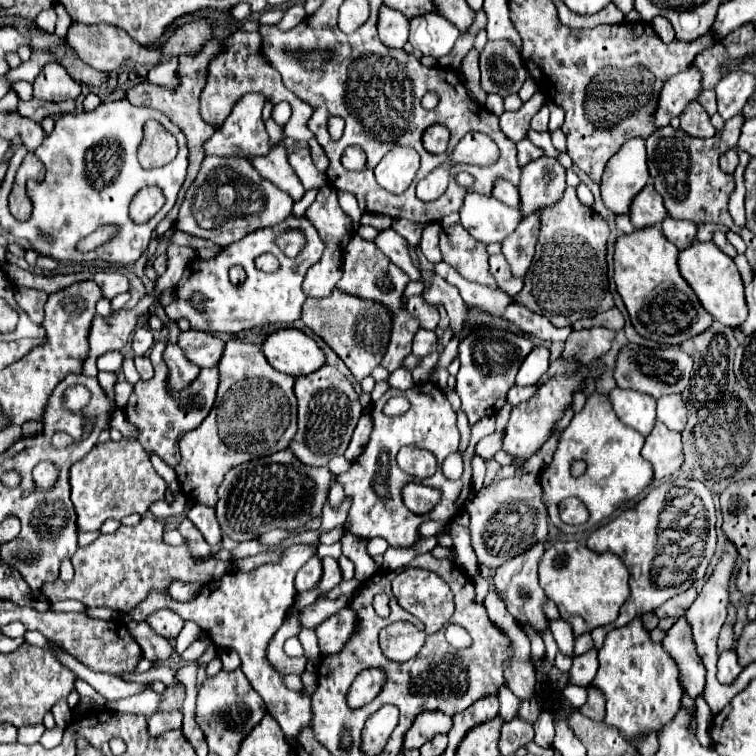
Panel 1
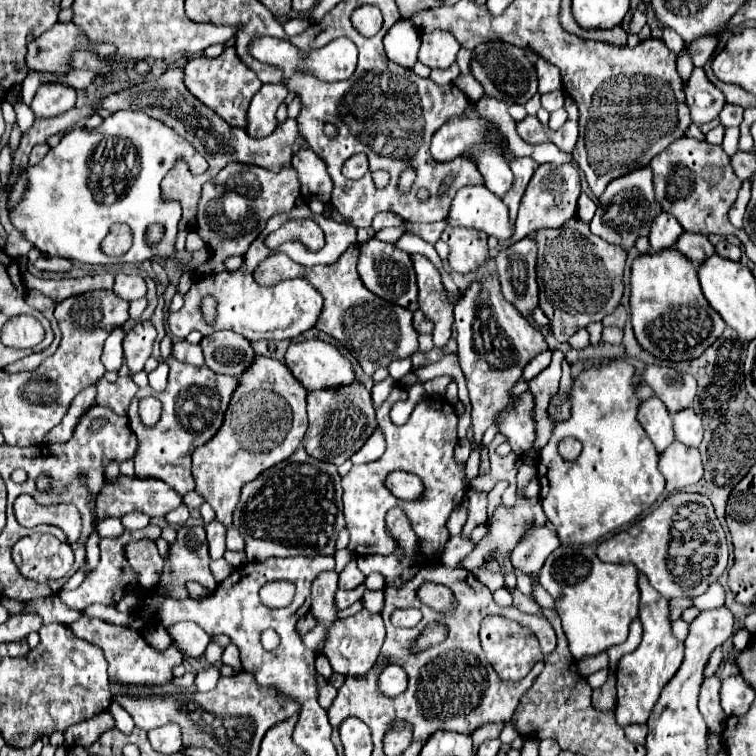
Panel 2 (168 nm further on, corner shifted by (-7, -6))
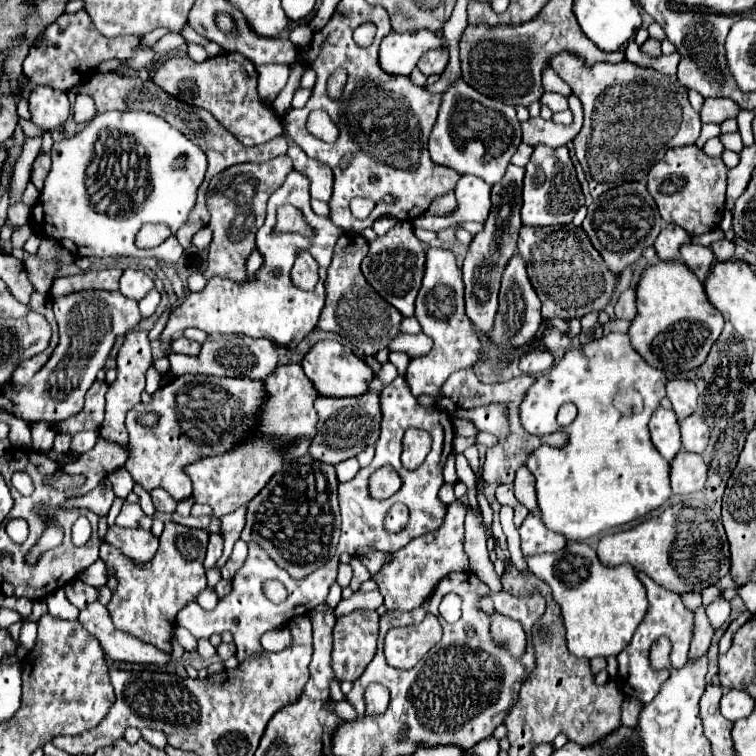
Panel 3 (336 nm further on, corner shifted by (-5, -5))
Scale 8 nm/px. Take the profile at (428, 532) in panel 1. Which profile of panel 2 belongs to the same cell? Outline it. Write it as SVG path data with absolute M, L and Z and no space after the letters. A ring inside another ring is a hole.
M459 505L450 514L446 527L451 536L460 533L467 521L468 510L464 505Z

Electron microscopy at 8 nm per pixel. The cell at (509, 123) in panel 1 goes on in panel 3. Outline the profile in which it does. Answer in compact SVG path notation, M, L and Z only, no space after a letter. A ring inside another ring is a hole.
M569 96L569 110L573 112L573 122L569 126L563 124L553 124L551 120L543 118L529 118L527 122L521 124L523 130L523 142L529 146L535 144L545 144L549 148L559 148L567 146L569 140L573 140L579 130L581 130L584 120L583 107L577 96Z

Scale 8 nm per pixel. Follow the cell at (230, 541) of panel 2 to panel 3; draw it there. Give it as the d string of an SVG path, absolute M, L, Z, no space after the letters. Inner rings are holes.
M241 506L239 510L235 510L235 512L227 514L227 516L223 516L219 522L221 522L219 528L221 528L224 547L223 554L215 566L221 569L229 559L231 550L233 550L233 544L239 540L241 530L243 530L243 526L245 526L245 506Z

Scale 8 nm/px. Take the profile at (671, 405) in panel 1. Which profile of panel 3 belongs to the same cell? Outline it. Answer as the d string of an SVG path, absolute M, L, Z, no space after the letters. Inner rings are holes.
M691 414L679 422L679 428L681 428L683 448L689 452L701 454L707 446L707 440L709 440L709 428L703 422L703 418L699 414Z

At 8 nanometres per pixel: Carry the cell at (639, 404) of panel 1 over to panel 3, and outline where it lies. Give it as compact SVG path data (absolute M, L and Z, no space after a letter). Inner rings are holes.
M659 406L649 420L649 432L655 448L663 454L663 458L673 460L673 456L681 450L679 424L675 412Z

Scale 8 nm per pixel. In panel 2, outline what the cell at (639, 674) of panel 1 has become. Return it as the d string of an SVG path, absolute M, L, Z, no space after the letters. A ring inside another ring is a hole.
M639 575L639 589L641 589L641 605L639 605L639 619L643 623L643 641L633 651L621 657L617 665L617 723L621 727L637 721L647 721L649 713L659 699L661 689L669 683L669 679L677 673L683 661L683 643L673 637L671 621L669 621L669 601L657 593L647 577Z

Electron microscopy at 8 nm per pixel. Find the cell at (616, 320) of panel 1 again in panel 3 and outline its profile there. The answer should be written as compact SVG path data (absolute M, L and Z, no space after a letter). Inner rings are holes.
M633 288L625 290L619 296L619 300L615 304L615 316L619 320L629 320L629 322L635 318L635 290Z

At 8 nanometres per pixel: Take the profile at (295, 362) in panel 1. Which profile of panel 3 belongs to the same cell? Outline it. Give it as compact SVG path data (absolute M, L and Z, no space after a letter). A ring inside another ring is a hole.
M323 340L317 342L301 360L301 368L305 372L305 376L313 382L315 390L319 394L325 396L359 396L363 392L367 392L369 382L373 380L373 372L371 368L365 364L365 360L357 358L349 348L343 348L343 344L333 342L333 340Z

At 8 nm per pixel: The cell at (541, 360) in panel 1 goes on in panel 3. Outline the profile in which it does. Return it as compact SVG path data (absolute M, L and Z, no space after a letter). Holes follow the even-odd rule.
M529 352L519 360L519 368L523 374L543 374L553 366L551 352Z

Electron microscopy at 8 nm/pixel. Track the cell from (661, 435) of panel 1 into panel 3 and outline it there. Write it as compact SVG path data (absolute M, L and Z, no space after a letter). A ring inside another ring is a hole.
M681 450L671 460L671 490L673 494L691 494L703 488L707 480L707 466L701 454Z

